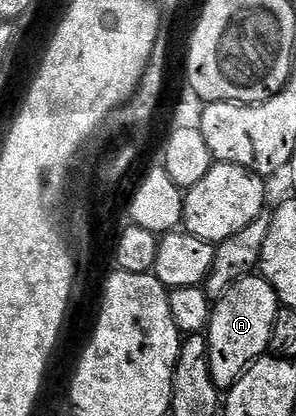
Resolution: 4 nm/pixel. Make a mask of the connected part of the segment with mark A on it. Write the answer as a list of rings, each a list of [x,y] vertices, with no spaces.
[[[260,274],[244,275],[222,299],[213,303],[213,316],[209,318],[207,338],[209,341],[209,364],[211,377],[218,392],[228,392],[229,388],[241,380],[256,359],[262,358],[269,350],[271,329],[279,310],[279,300],[275,289]]]

